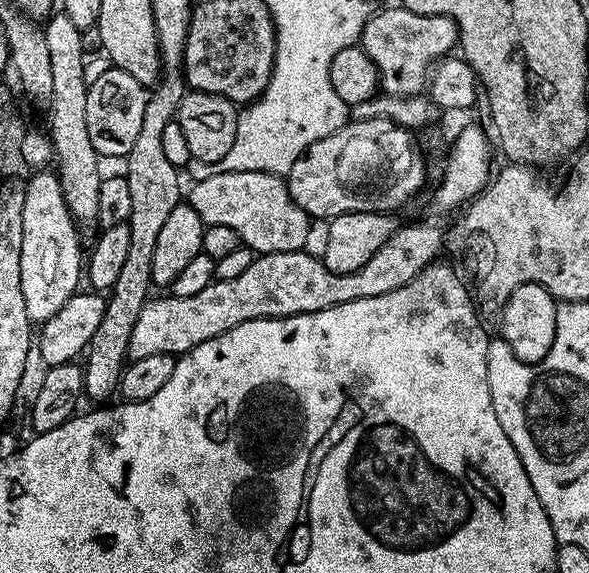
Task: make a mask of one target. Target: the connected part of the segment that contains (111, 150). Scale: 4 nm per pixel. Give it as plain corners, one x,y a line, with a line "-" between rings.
111,68
88,87
88,140
103,158
125,159
136,144
140,124
144,121
144,108
148,97
147,87
141,86
128,72

